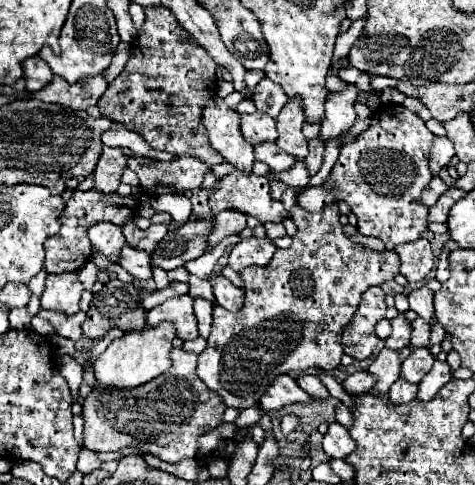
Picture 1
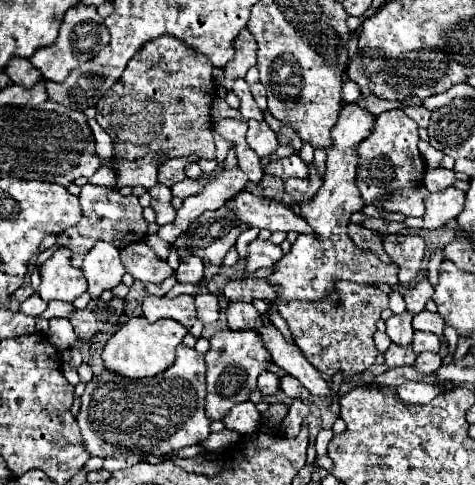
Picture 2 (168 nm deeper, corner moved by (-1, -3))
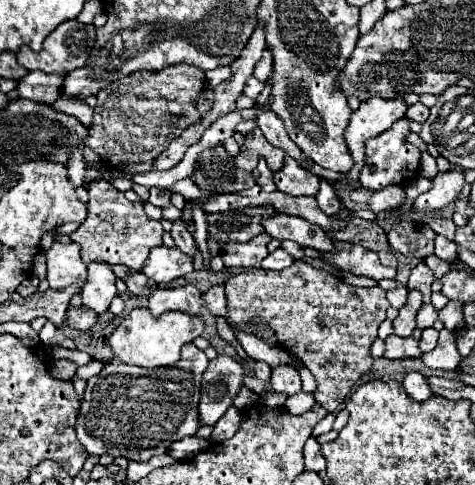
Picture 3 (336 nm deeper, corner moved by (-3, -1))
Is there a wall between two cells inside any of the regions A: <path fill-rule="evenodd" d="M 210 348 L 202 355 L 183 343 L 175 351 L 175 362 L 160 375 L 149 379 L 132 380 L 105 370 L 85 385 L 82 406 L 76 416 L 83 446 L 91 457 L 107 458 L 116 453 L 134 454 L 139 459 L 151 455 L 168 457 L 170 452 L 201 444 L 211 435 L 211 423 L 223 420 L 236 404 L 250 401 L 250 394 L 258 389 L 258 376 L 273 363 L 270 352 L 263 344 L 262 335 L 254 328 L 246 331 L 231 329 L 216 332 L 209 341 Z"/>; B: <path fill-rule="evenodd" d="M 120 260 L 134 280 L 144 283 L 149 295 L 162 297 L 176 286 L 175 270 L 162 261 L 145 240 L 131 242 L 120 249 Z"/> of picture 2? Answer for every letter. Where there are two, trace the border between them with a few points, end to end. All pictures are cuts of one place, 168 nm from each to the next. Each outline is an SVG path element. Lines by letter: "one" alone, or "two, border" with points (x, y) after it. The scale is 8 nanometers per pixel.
A: two, border (204, 355), (206, 389), (204, 411), (212, 421)
B: two, border (174, 275), (171, 274), (159, 283), (144, 283)

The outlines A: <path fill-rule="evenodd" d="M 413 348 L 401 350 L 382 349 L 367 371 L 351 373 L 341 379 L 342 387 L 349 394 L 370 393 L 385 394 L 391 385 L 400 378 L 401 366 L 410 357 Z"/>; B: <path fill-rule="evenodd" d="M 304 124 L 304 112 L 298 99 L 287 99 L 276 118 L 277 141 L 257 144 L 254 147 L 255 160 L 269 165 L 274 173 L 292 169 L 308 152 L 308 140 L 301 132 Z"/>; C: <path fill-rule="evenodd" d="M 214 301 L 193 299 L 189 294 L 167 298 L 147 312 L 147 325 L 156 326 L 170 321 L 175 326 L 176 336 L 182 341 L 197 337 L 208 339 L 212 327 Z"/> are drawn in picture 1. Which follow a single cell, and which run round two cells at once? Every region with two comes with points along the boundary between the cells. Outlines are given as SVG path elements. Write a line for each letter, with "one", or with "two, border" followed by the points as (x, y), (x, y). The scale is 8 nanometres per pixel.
A: two, border (367, 371), (376, 377), (372, 391)
B: two, border (276, 142), (281, 149), (297, 160)
C: two, border (194, 299), (193, 312), (197, 323), (197, 332), (200, 335)

